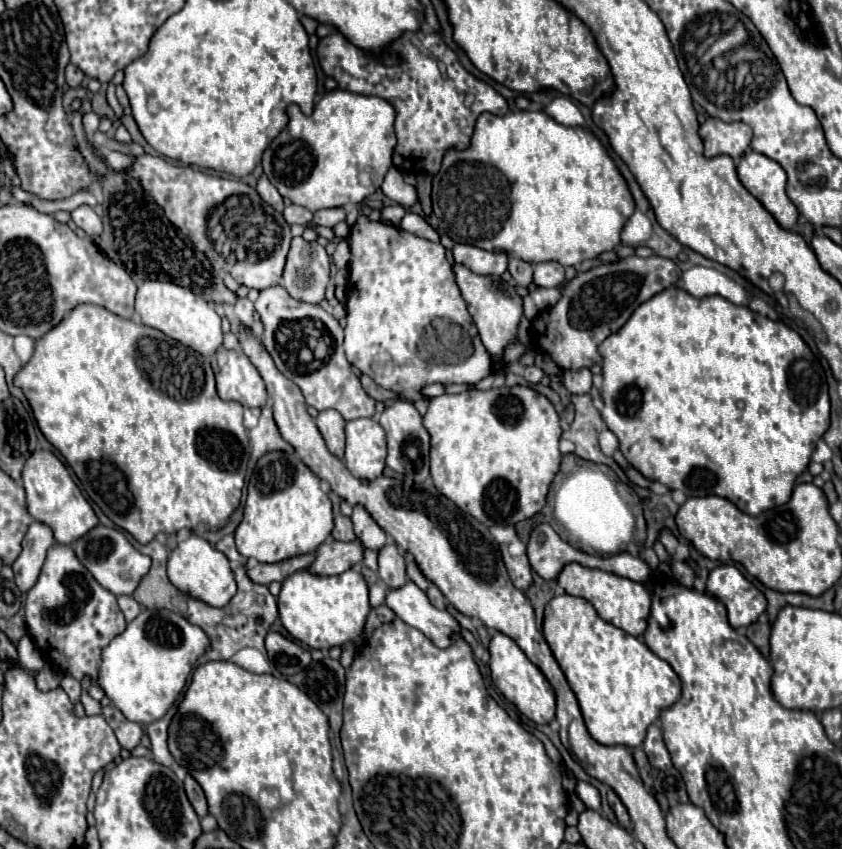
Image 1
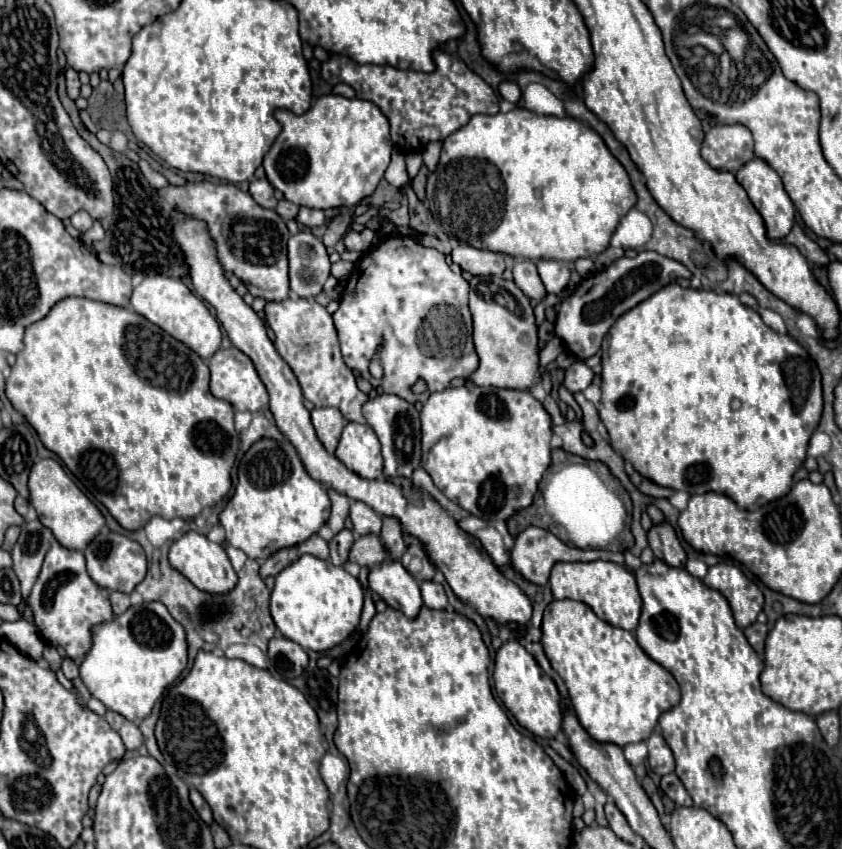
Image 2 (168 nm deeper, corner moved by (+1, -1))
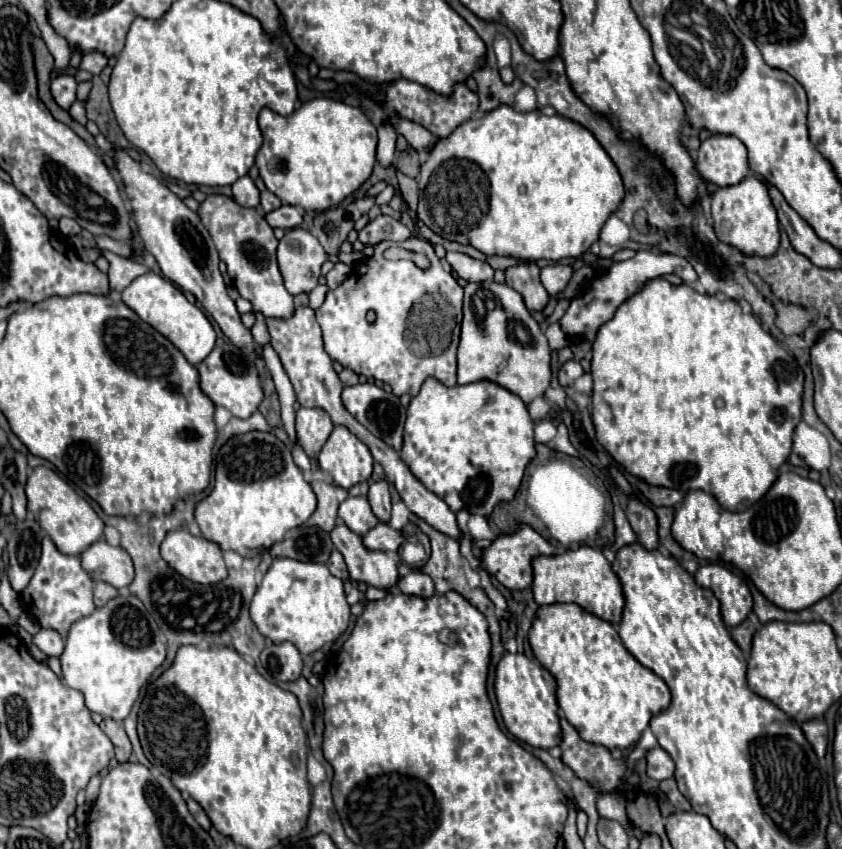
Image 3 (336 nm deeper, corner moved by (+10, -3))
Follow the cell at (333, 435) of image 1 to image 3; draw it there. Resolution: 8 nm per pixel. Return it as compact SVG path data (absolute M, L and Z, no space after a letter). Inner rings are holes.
M300 408L296 412L296 440L310 458L316 458L326 444L334 424L322 408Z

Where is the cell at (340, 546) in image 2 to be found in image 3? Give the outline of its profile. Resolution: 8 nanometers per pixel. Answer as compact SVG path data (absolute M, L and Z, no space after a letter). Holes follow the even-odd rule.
M338 550L332 552L332 556L330 556L330 560L328 560L328 568L330 568L330 572L332 572L336 578L340 578L340 580L346 580L346 578L348 578L346 562L344 562L344 558L342 558L342 554L340 554Z

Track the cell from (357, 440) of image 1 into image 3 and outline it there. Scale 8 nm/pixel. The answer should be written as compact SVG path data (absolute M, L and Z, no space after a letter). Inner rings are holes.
M334 426L318 454L318 468L330 474L334 486L352 488L372 476L372 454L346 426Z

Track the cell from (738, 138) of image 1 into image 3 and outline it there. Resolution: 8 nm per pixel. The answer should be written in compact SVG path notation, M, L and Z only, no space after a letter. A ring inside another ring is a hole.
M714 134L702 142L696 162L698 174L714 186L732 186L748 176L746 146L734 136Z

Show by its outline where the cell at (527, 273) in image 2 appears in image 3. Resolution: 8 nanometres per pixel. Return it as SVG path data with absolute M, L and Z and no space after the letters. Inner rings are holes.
M534 262L508 268L506 284L524 296L524 302L530 310L540 312L550 302L550 294L546 292L546 288L540 282L540 268Z

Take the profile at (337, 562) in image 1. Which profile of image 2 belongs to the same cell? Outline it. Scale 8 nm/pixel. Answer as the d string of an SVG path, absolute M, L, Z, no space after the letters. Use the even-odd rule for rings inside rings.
M375 534L359 536L349 552L349 562L355 562L359 566L369 566L369 568L379 564L385 558L387 554L385 554L385 548L381 546L381 538Z

